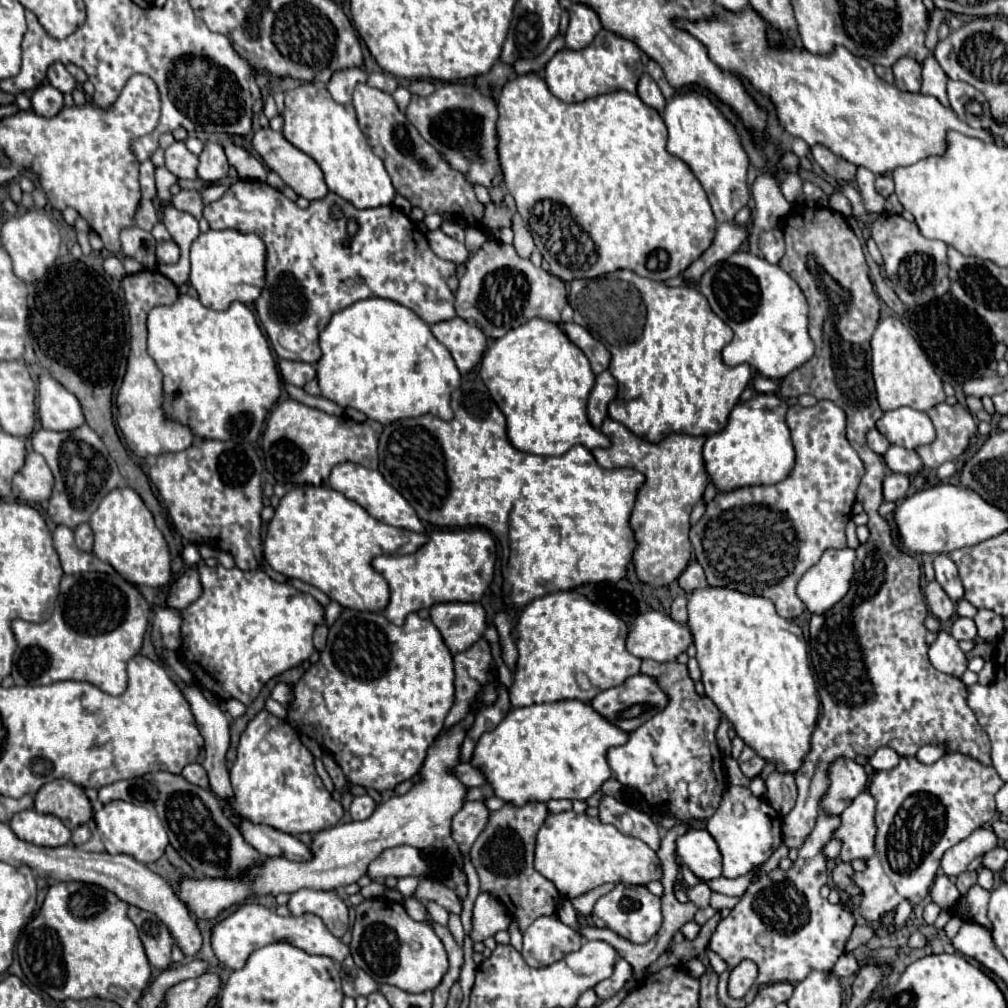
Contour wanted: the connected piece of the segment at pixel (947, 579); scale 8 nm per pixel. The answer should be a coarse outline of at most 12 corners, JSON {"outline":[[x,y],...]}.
{"outline":[[948,555],[934,557],[936,581],[950,601],[964,595],[958,567]]}

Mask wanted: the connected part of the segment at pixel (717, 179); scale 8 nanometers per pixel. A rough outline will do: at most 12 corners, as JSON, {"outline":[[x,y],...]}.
{"outline":[[708,95],[662,111],[668,153],[690,165],[718,223],[750,201],[748,155]]}

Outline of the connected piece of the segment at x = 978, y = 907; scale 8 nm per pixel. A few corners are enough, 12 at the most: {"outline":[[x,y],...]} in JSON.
{"outline":[[972,885],[964,897],[952,907],[958,915],[962,907],[964,921],[992,929],[986,917],[990,891]]}

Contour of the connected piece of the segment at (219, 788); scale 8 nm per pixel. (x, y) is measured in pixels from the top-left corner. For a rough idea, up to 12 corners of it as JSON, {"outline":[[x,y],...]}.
{"outline":[[198,687],[182,689],[204,737],[210,789],[228,803],[234,797],[226,751],[230,723]]}

